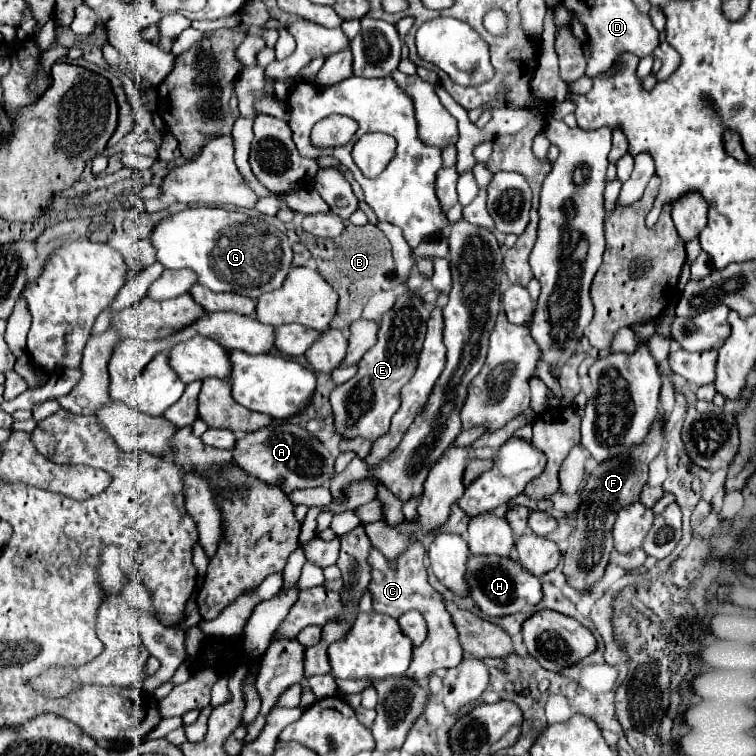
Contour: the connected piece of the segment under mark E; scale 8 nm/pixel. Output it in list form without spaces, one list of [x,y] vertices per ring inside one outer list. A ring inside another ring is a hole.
[[[410,291],[404,293],[394,309],[386,313],[380,321],[378,343],[364,353],[358,363],[358,373],[344,385],[338,385],[330,403],[334,409],[334,431],[342,439],[364,437],[376,441],[390,429],[390,419],[400,407],[400,391],[412,379],[418,365],[418,353],[424,343],[426,333],[426,305],[418,295]]]

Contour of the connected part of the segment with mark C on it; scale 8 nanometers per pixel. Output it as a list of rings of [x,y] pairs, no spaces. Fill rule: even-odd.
[[[412,543],[410,549],[396,559],[396,565],[398,565],[396,571],[388,565],[388,559],[378,549],[372,549],[370,557],[368,557],[368,563],[372,565],[372,581],[368,587],[372,593],[372,609],[376,613],[386,613],[386,615],[396,617],[396,619],[402,613],[416,609],[424,615],[424,619],[428,623],[428,637],[420,647],[414,649],[412,663],[406,671],[406,677],[410,677],[414,681],[424,681],[432,671],[450,669],[462,661],[462,647],[458,641],[456,627],[452,623],[450,613],[446,611],[442,595],[438,591],[434,591],[434,587],[428,583],[424,557],[426,557],[426,551],[424,551],[422,543],[416,543],[416,545]]]

